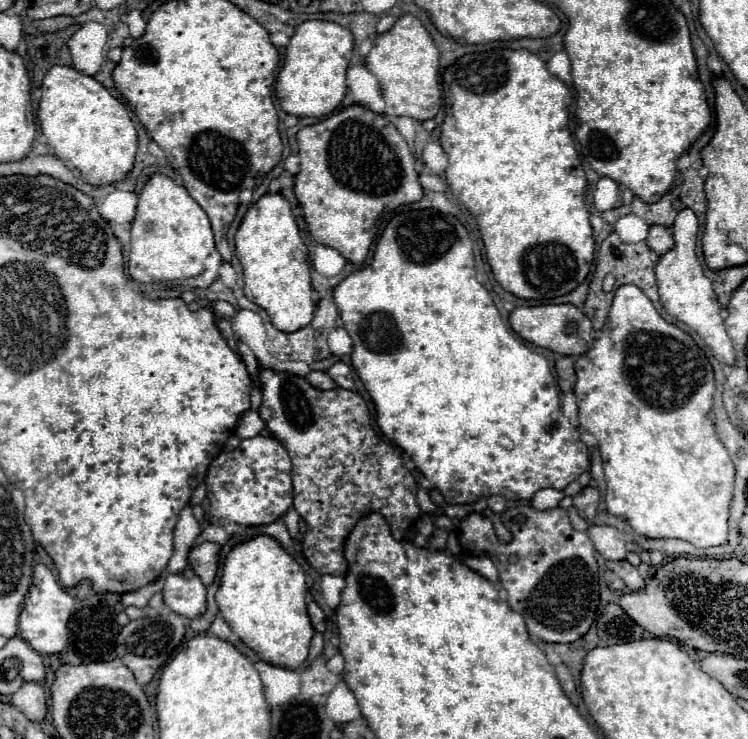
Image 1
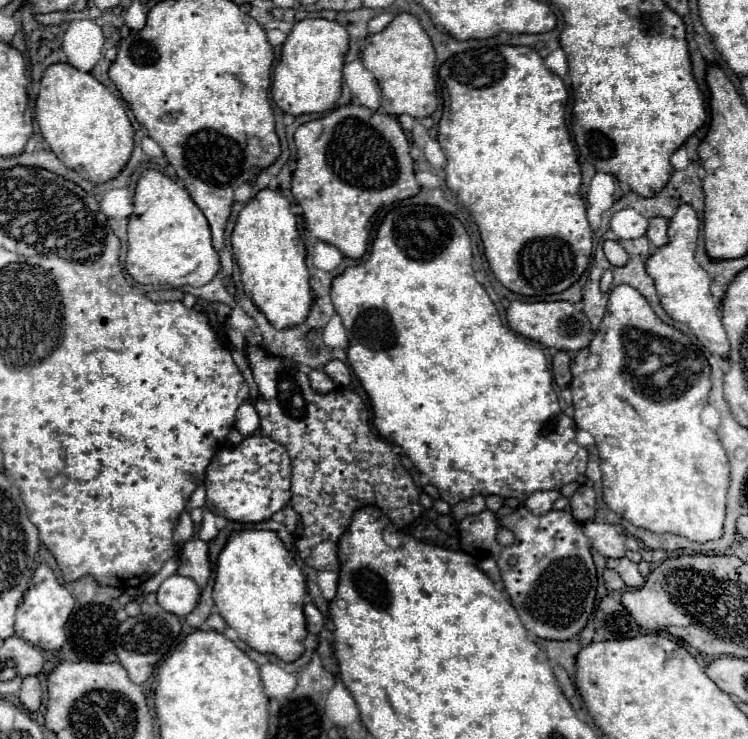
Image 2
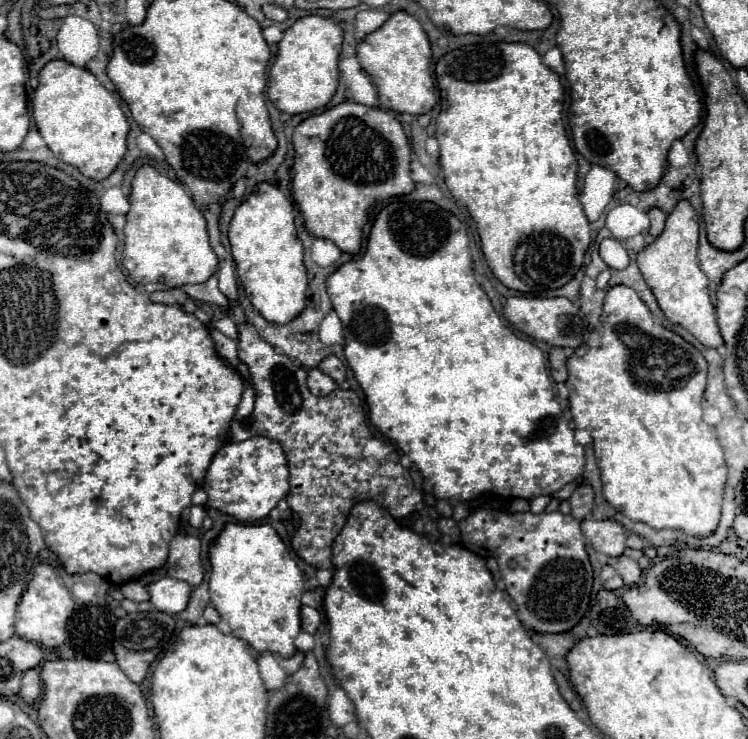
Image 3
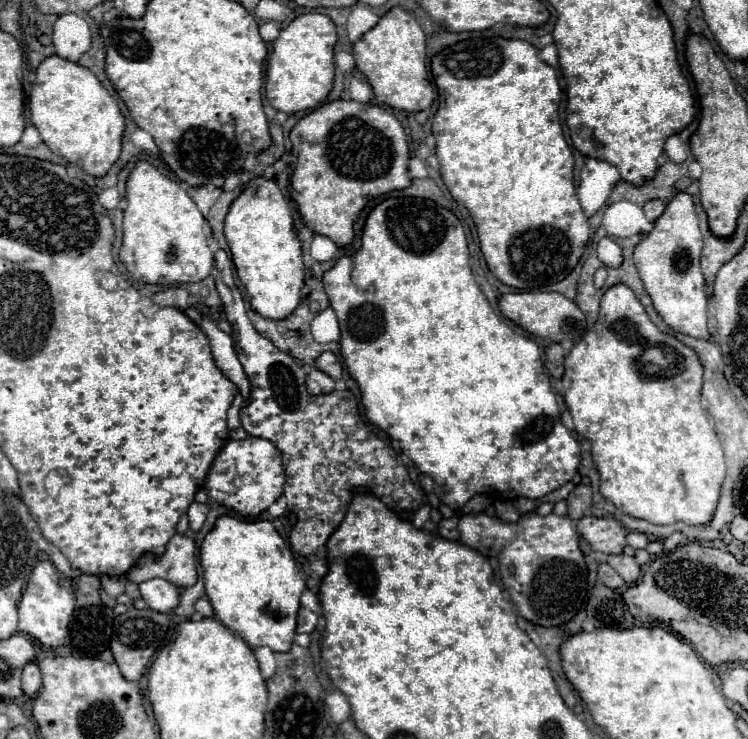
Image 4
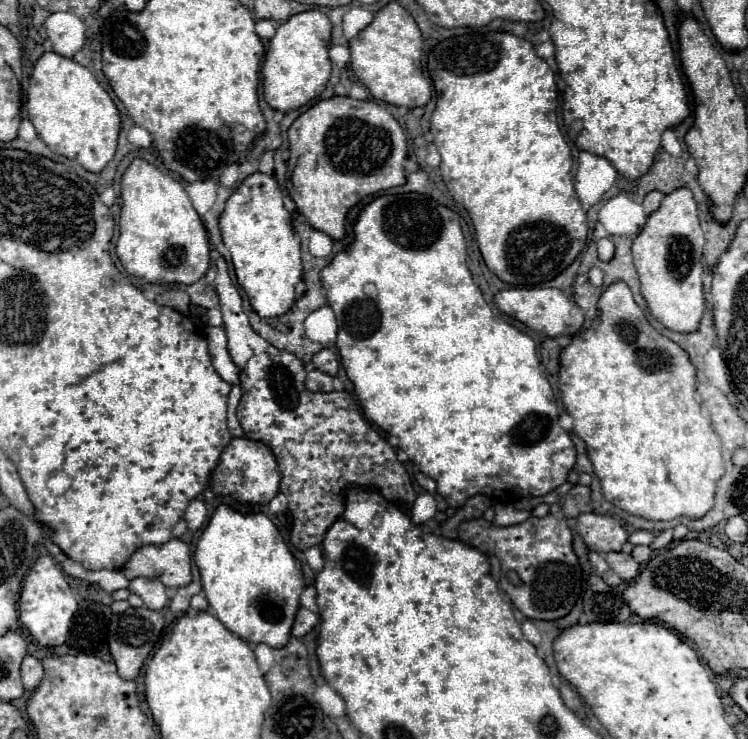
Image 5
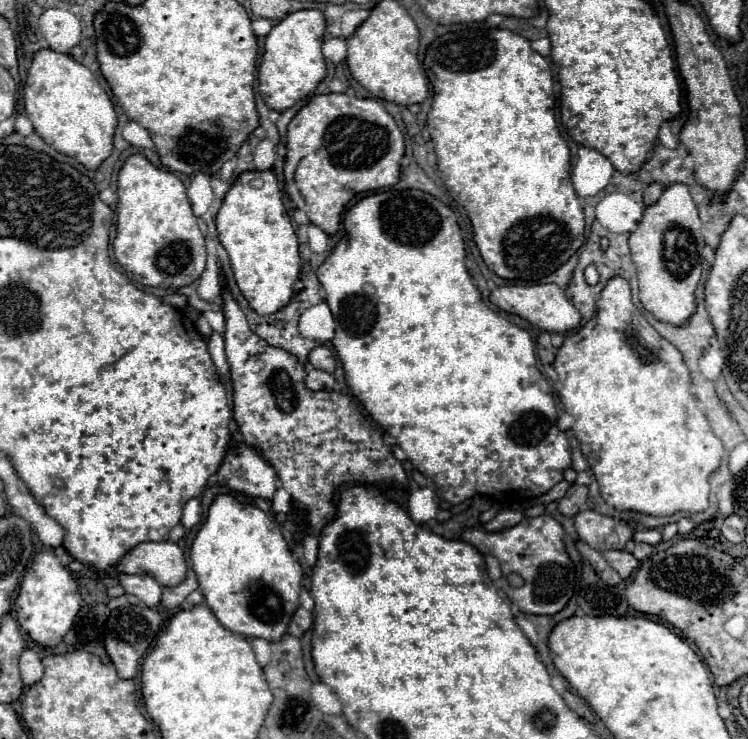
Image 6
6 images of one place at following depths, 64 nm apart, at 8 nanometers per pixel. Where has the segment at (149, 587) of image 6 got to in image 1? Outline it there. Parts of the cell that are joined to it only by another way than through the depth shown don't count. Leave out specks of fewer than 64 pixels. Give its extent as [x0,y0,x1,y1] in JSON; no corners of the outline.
[162,574,206,618]

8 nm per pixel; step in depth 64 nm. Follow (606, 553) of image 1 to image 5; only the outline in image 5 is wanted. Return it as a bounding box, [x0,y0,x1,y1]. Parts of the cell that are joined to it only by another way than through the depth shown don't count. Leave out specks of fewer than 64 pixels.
[576,512,628,552]

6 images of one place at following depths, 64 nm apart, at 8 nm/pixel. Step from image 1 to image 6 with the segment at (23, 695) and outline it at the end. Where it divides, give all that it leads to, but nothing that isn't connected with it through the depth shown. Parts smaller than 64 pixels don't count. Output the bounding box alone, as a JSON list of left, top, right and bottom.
[20,648,44,686]

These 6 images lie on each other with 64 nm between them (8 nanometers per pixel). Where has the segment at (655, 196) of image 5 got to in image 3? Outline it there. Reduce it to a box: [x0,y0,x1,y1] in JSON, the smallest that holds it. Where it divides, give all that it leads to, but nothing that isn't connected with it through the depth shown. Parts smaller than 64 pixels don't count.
[648,206,666,236]

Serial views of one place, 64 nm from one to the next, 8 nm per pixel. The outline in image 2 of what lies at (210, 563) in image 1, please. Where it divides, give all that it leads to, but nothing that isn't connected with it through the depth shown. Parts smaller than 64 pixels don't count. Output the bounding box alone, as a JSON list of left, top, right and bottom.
[178,538,210,588]

